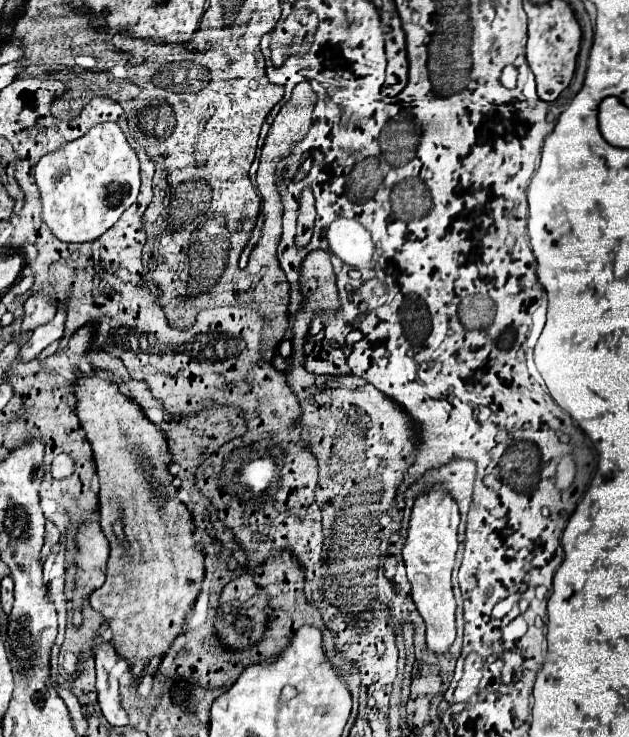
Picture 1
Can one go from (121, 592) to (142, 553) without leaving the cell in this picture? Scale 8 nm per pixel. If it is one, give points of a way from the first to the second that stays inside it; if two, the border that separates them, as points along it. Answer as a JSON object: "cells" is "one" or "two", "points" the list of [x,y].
{"cells":"one","points":[[128,571]]}

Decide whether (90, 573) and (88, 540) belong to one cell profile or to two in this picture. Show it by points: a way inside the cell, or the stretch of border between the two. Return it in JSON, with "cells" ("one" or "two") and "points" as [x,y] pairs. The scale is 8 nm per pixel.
{"cells":"one","points":[[88,557]]}

